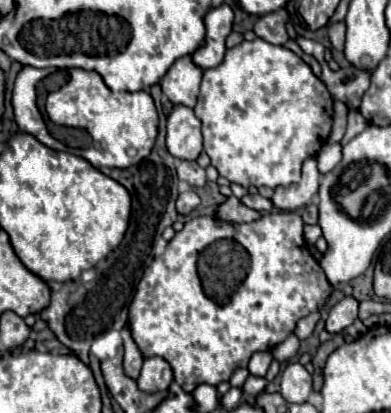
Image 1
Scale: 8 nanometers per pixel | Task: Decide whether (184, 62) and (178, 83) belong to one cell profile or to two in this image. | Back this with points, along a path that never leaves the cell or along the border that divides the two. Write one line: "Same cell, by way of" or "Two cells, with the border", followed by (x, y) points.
Same cell, by way of (181, 73)

